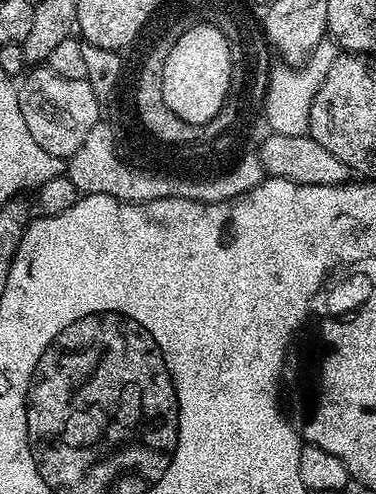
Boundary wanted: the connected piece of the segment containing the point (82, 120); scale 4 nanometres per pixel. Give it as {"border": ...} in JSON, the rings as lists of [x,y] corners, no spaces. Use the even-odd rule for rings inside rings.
{"border":[[[46,66],[32,67],[22,77],[21,83],[17,88],[21,115],[25,118],[25,126],[29,126],[29,134],[33,134],[37,141],[37,146],[41,146],[45,154],[60,158],[69,158],[81,150],[81,142],[85,142],[89,130],[101,123],[101,102],[97,94],[93,94],[93,86],[89,86],[86,79],[61,78],[61,74]]]}

